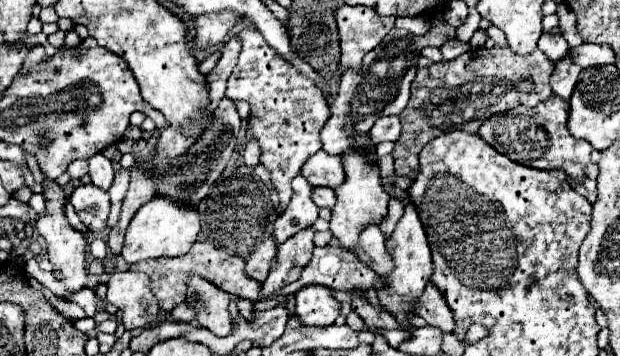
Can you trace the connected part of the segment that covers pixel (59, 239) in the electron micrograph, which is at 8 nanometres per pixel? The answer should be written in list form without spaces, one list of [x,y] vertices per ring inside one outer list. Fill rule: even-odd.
[[[44,178],[44,198],[46,198],[46,210],[44,214],[38,214],[36,216],[36,230],[40,232],[40,236],[46,240],[48,244],[48,260],[54,264],[54,276],[64,282],[64,286],[72,292],[84,288],[84,282],[86,282],[86,264],[84,264],[84,258],[86,258],[86,234],[72,228],[68,218],[66,218],[66,194],[64,194],[64,188],[56,182],[56,180],[48,180]]]

